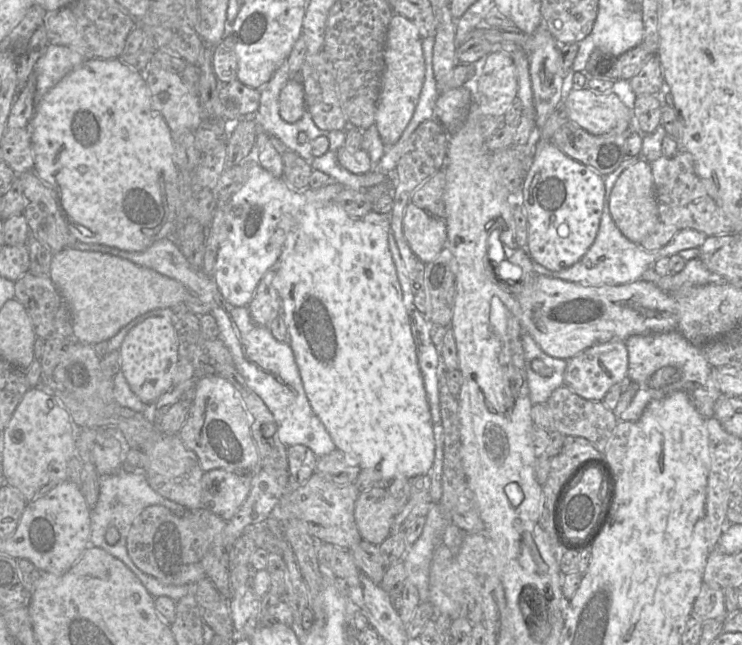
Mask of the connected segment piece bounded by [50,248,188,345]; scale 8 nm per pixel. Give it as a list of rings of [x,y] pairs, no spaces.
[[[64,248],[53,254],[50,278],[69,309],[73,339],[89,345],[108,341],[131,321],[148,312],[185,303],[188,292],[177,280],[127,259],[74,248]]]

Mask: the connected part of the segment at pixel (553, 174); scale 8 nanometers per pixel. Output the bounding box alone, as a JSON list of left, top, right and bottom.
[521,138,605,271]

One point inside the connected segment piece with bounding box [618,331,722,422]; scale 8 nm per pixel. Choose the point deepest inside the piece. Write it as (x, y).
(647, 353)

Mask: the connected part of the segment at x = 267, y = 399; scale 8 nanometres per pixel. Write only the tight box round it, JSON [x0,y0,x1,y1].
[208,294,337,458]

